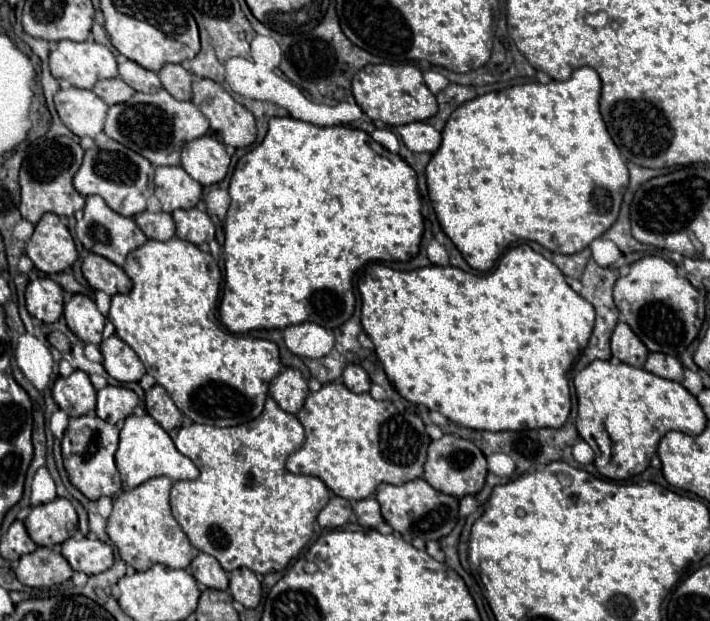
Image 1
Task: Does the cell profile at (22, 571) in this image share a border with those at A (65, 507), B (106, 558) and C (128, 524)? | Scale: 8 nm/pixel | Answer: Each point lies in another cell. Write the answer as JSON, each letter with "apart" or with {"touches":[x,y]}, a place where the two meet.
{"A":{"touches":[48,546]},"B":{"touches":[66,559]},"C":"apart"}

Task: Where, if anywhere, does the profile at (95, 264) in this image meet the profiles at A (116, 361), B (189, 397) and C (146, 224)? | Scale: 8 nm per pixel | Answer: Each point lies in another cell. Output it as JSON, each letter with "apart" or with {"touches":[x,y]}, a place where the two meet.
{"A":"apart","B":{"touches":[126,292]},"C":"apart"}

